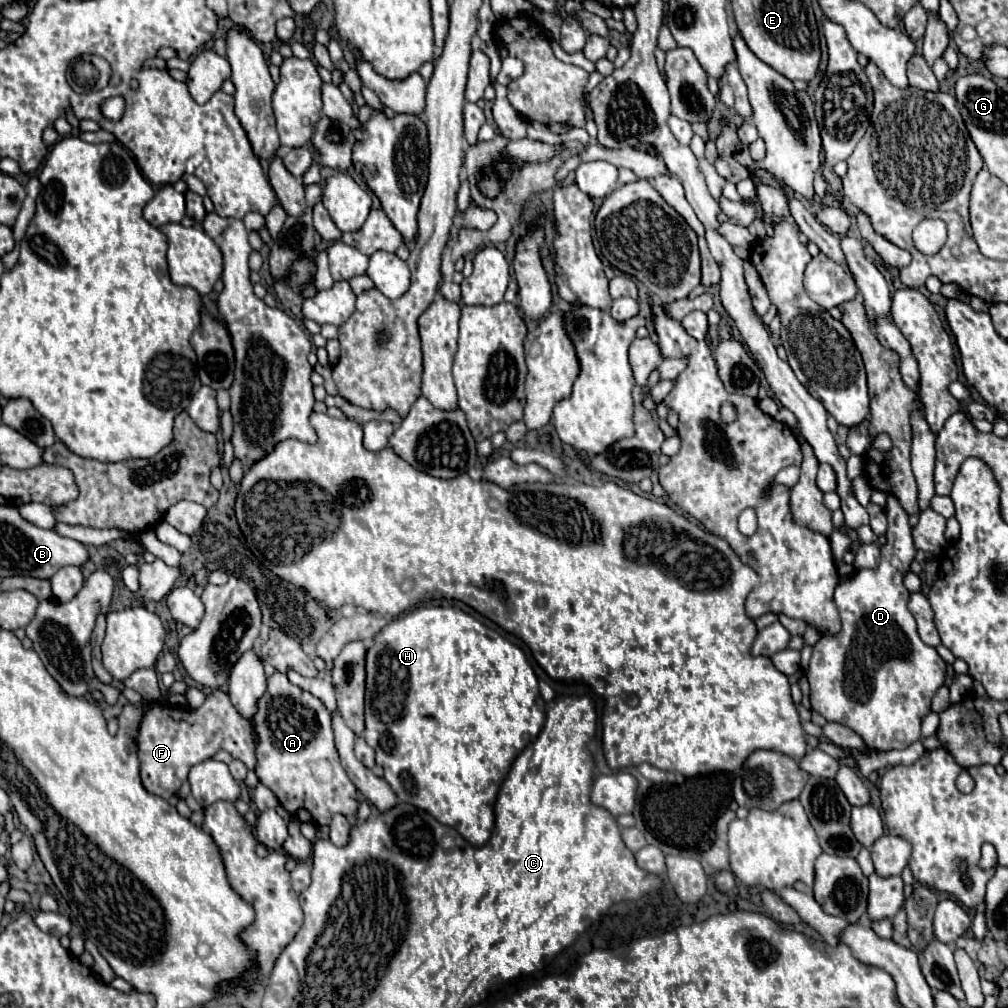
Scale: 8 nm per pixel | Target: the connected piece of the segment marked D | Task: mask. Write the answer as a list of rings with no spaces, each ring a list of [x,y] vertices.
[[[887,495],[887,543],[881,547],[881,557],[877,569],[857,571],[853,577],[841,581],[835,589],[835,605],[841,615],[841,631],[835,637],[819,639],[813,647],[813,657],[809,661],[807,681],[811,687],[811,707],[827,721],[835,721],[853,729],[869,749],[873,751],[891,751],[905,749],[921,737],[923,717],[931,711],[931,699],[935,691],[945,683],[947,663],[935,651],[921,641],[913,615],[907,609],[909,591],[903,585],[903,575],[911,571],[911,561],[915,557],[915,545],[911,537],[911,527],[907,513]]]

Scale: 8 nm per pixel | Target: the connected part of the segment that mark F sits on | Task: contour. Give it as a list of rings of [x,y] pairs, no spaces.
[[[221,689],[211,691],[211,695],[197,711],[177,709],[161,703],[153,705],[143,715],[137,747],[143,787],[163,799],[177,795],[181,783],[187,779],[189,769],[205,759],[211,759],[219,749],[225,749],[235,759],[243,761],[247,769],[255,767],[255,741],[251,737],[251,725],[239,717],[239,711],[231,705],[227,693]]]

